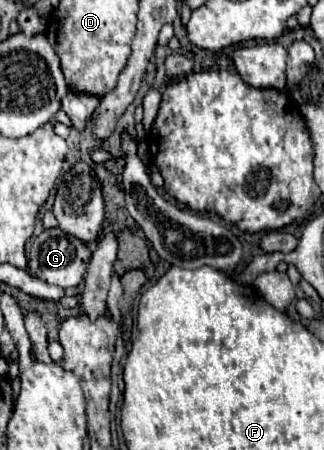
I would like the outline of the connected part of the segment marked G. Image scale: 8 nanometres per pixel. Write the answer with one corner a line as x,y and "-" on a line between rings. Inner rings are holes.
59,227
55,229
45,229
39,237
35,237
29,243
27,249
27,273
31,277
37,277
45,283
51,285
61,285
61,287
77,287
83,277
85,277
85,269
87,263
91,259
91,251
85,243
81,243
77,237
63,233

